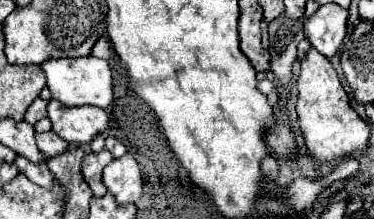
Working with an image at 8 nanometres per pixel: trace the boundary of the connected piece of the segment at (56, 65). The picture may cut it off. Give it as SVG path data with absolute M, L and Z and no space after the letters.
M94 55L78 59L48 59L42 63L42 69L46 73L52 97L64 103L66 107L78 107L78 105L104 107L112 103L112 69L106 59L98 59Z

